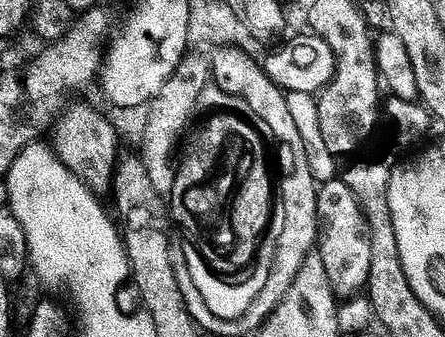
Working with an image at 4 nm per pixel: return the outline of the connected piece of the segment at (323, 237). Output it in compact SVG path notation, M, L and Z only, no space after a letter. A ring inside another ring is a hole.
M344 180L321 183L318 191L318 241L316 254L319 254L320 265L332 284L335 298L347 300L359 297L368 287L372 272L372 240L370 239L369 225L366 222L365 212L353 194L353 189Z

